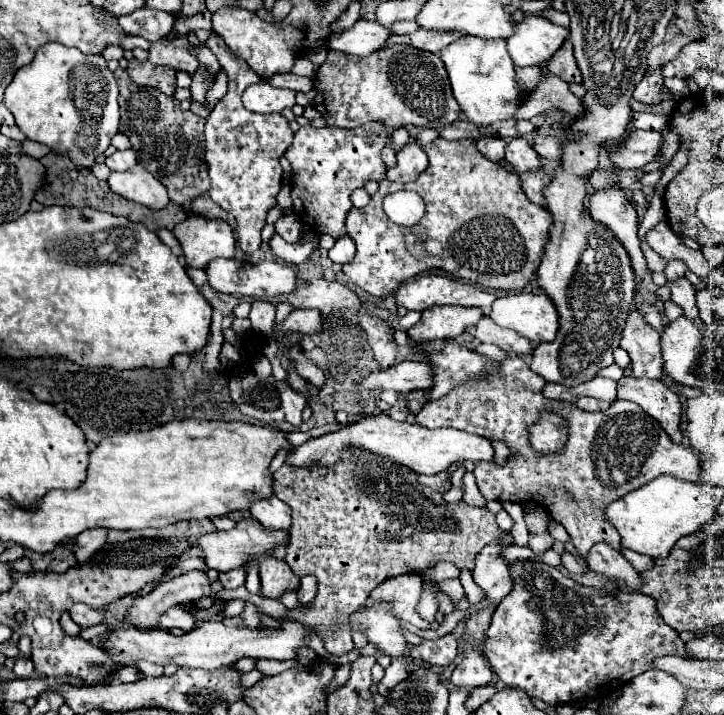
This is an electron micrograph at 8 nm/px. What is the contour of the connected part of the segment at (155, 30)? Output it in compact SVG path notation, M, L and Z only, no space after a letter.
M143 7L131 15L119 17L119 25L131 35L141 35L147 41L159 41L173 29L175 17L165 11Z

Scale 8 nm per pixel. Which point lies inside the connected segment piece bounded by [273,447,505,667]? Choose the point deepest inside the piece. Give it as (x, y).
(367, 519)

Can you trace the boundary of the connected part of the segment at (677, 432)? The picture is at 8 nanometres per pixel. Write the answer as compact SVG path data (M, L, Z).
M621 377L617 383L617 397L629 399L643 407L661 427L669 433L675 443L681 443L681 403L675 391L671 391L661 379L635 379Z

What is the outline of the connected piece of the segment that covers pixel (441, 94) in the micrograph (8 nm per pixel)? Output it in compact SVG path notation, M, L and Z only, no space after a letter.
M407 45L383 47L367 57L331 49L313 83L321 95L323 119L333 127L353 129L367 121L381 121L389 129L407 125L443 129L461 115L441 57Z

